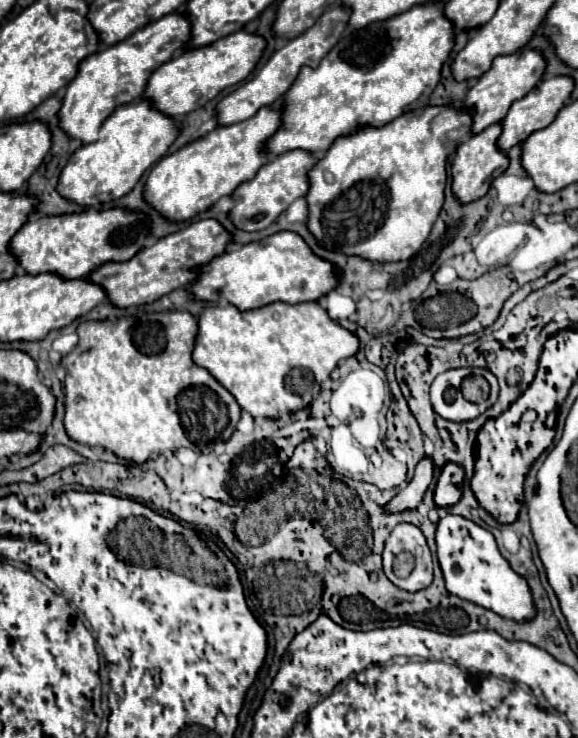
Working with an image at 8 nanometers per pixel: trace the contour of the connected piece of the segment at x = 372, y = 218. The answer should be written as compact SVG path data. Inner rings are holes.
M446 103L408 111L382 127L360 125L352 135L338 137L308 175L308 229L314 233L318 243L370 261L410 259L422 247L438 219L448 181L448 157L456 151L458 143L470 135L472 121L474 117L468 107Z

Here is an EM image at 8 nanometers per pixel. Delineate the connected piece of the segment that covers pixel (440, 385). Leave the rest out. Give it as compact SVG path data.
M450 369L434 379L434 383L430 387L430 401L432 401L434 411L440 417L444 417L448 421L456 421L456 423L470 421L470 419L476 419L478 415L482 415L498 399L498 397L494 397L494 399L488 397L482 405L468 403L460 393L460 383L468 375L470 375L470 369Z

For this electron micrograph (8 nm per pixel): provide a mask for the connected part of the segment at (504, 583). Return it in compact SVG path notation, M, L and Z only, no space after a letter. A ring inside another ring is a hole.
M446 515L440 519L436 529L438 561L444 573L446 589L464 599L472 601L484 609L490 609L506 619L526 621L534 617L534 603L526 579L516 575L508 561L500 555L494 535L480 525L472 523L462 515Z

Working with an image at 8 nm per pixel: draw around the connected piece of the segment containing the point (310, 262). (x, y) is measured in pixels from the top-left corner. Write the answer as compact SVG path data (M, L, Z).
M280 231L262 241L232 247L224 255L212 259L202 267L200 277L192 285L192 293L202 301L226 299L240 311L248 311L274 301L318 301L322 295L334 291L334 285L338 285L338 281L334 281L334 269L330 269L330 261L318 257L298 233Z

